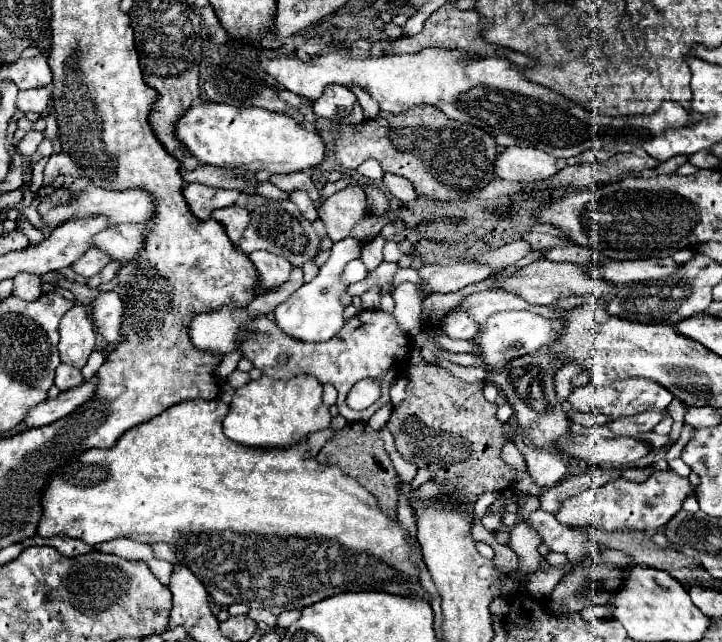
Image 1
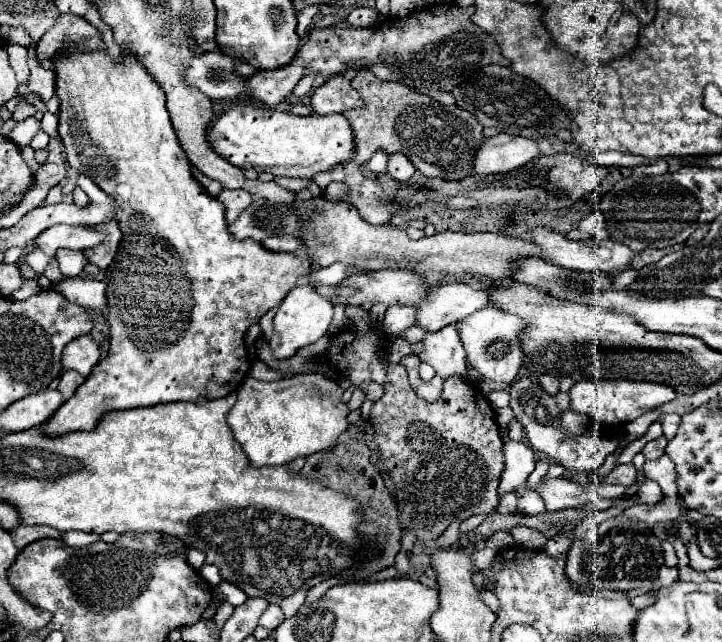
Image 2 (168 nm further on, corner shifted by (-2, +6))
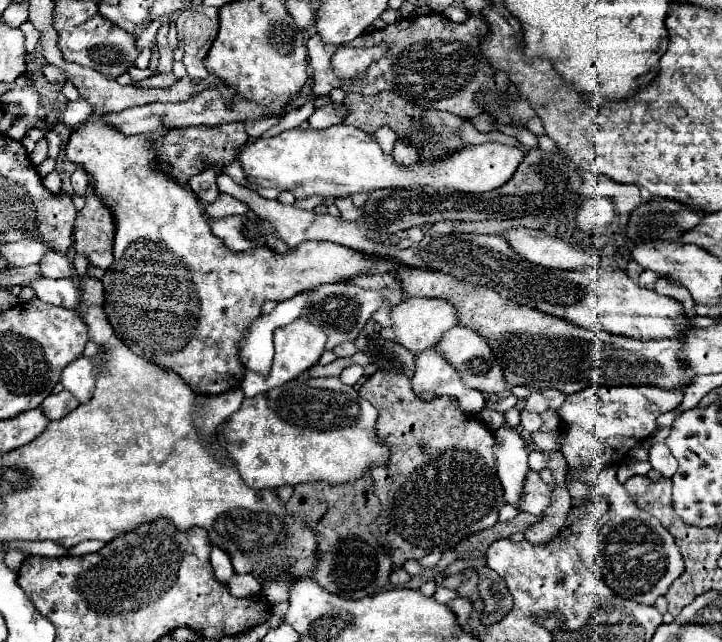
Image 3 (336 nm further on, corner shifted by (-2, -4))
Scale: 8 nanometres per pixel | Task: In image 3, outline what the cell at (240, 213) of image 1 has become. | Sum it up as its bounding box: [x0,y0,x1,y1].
[205,194,249,218]

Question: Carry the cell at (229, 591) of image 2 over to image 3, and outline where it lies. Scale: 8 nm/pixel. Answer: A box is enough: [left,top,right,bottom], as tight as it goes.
[227,574,261,598]

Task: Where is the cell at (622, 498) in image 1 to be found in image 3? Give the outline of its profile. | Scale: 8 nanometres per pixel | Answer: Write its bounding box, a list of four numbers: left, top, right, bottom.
[519,470,551,516]

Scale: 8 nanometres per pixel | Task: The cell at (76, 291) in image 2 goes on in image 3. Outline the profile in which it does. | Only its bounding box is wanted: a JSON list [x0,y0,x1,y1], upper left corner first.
[27,278,81,308]

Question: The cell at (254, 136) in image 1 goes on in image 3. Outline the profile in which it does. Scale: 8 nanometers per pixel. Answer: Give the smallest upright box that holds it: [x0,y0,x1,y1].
[237,124,523,200]

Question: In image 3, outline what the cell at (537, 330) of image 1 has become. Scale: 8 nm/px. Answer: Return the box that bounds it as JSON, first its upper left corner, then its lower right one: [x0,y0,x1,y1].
[435,326,530,398]

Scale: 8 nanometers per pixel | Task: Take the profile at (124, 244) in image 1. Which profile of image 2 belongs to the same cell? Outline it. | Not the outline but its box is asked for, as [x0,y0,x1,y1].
[35,224,103,256]

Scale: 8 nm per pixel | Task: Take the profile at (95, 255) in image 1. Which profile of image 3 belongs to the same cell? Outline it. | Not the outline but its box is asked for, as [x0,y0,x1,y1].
[39,252,75,278]

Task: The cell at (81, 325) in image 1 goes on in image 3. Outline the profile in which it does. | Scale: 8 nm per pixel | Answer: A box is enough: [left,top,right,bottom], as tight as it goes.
[61,356,95,404]

